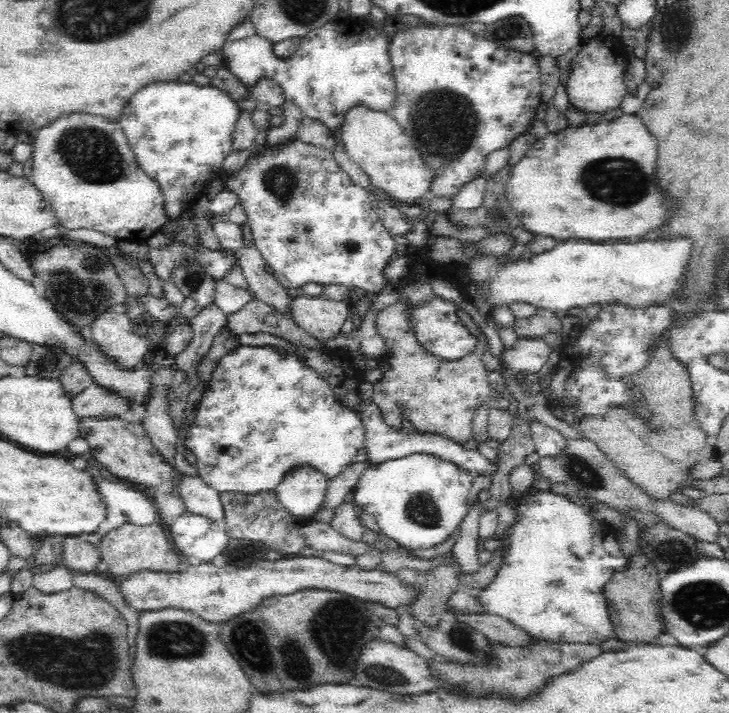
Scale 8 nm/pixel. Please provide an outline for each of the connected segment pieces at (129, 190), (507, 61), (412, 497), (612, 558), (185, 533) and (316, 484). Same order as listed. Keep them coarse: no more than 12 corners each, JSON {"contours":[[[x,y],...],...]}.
{"contours":[[[60,117],[30,180],[66,229],[146,243],[169,219],[119,121]],[[464,26],[389,42],[390,114],[452,200],[528,132],[539,58]],[[430,454],[368,466],[353,506],[408,550],[469,511],[472,478]],[[511,490],[486,613],[534,640],[613,638],[613,530]],[[184,511],[170,526],[189,560],[212,562],[229,543],[224,525]],[[304,466],[275,488],[284,508],[312,517],[326,500],[329,478]]]}

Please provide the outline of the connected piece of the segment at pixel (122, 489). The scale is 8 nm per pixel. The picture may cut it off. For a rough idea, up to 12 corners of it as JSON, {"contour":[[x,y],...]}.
{"contour":[[83,452],[108,512],[87,541],[98,546],[124,524],[156,523],[158,507],[126,479]]}

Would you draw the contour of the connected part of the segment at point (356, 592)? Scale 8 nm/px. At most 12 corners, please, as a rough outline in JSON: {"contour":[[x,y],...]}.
{"contour":[[323,556],[143,570],[119,582],[136,612],[222,625],[265,598],[341,592],[388,608],[418,590]]}

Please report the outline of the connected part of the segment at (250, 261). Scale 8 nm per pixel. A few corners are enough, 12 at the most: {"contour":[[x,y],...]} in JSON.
{"contour":[[252,242],[236,250],[251,294],[289,314],[289,296]]}

